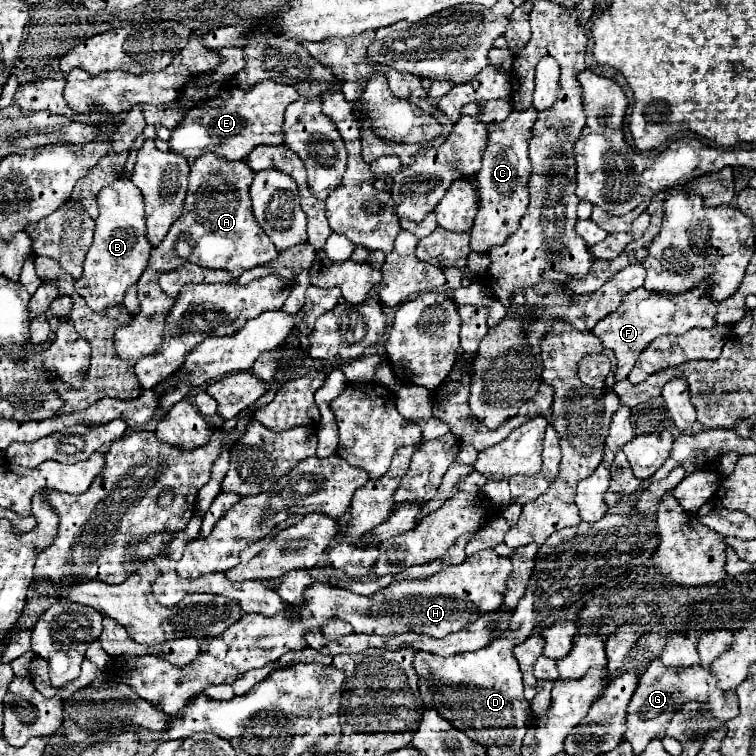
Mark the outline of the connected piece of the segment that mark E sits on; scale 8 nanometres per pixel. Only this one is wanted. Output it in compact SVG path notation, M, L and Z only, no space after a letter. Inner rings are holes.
M272 80L260 82L260 86L254 86L248 92L226 88L218 98L202 102L188 110L182 124L178 124L172 130L170 138L170 150L176 154L182 154L186 160L196 160L204 152L220 154L220 158L234 160L246 160L250 150L254 150L260 144L282 144L284 132L282 132L282 118L284 110L290 102L294 102L300 94L294 86L276 84Z

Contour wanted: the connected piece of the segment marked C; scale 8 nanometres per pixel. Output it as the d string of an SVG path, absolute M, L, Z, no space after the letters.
M530 106L524 112L512 112L504 122L488 126L488 148L484 152L482 170L476 174L478 192L480 192L480 208L470 230L470 248L476 254L486 254L490 248L500 246L512 236L520 218L526 214L530 204L528 198L528 178L532 174L528 160L528 142L532 138L532 126L536 122L538 110Z

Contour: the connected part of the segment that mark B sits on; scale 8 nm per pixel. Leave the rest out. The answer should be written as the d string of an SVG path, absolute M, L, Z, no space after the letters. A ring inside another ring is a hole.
M118 178L110 186L102 188L96 196L100 214L96 218L94 242L86 254L84 276L74 282L76 292L82 294L88 306L94 311L102 311L122 304L128 286L136 284L148 264L150 242L146 238L144 226L144 200L140 190L132 186L128 178Z

